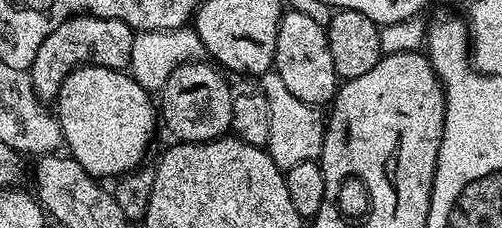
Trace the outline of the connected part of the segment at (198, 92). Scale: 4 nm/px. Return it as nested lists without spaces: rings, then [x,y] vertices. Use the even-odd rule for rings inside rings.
[[[206,63],[179,65],[159,91],[159,117],[169,133],[181,143],[215,141],[230,132],[231,107],[235,96],[225,82],[224,72],[212,69]]]

